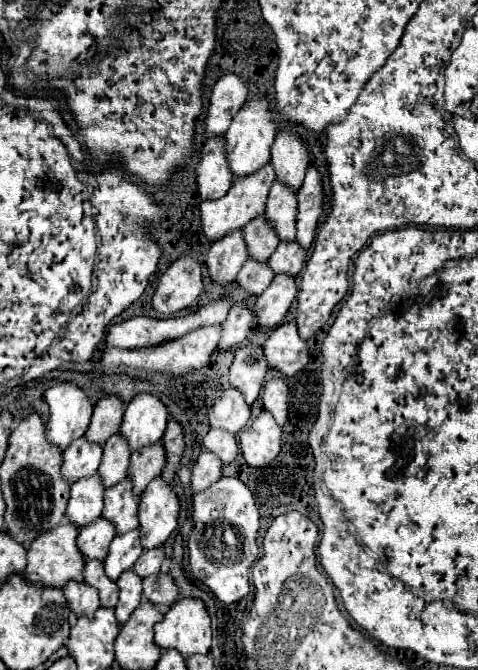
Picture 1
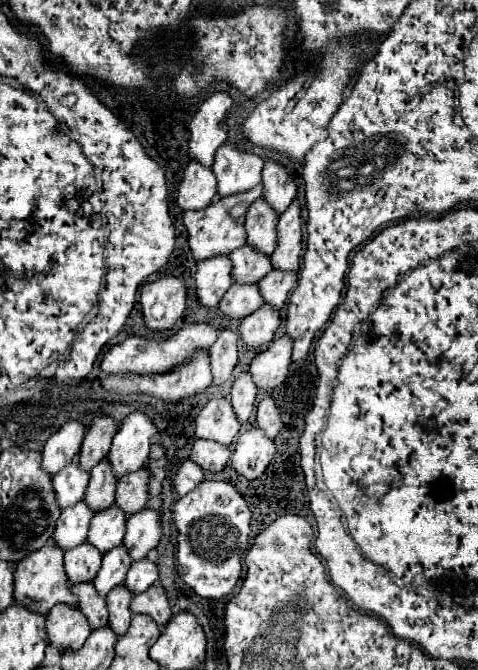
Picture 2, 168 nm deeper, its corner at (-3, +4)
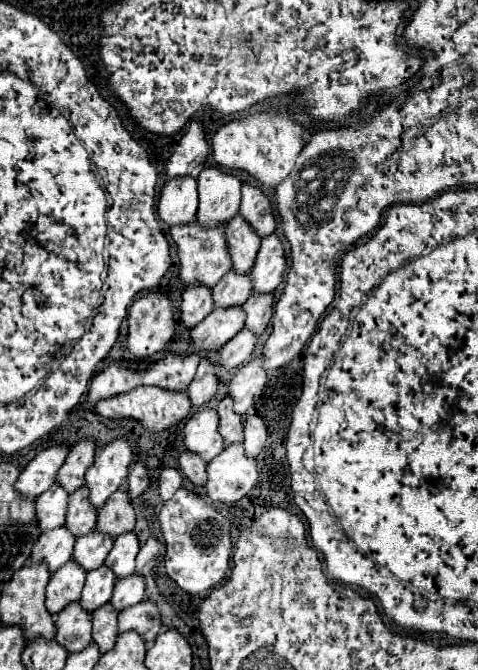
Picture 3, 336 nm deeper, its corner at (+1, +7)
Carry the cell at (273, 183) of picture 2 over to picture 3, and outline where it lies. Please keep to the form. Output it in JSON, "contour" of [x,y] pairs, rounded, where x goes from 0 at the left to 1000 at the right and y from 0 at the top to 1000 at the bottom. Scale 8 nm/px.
{"contour":[[[513,273],[508,276],[508,297],[500,318],[525,333],[525,339],[546,351],[563,351],[575,345],[575,321],[571,321],[571,300],[554,291],[554,285],[538,276]]]}

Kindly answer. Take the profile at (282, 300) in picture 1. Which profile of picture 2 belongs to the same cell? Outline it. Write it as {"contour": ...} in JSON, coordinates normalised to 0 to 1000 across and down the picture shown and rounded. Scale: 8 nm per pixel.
{"contour":[[[550,454],[542,463],[517,472],[517,478],[504,478],[496,493],[517,522],[546,525],[571,507],[579,490],[584,490],[584,466],[575,466],[563,454]]]}

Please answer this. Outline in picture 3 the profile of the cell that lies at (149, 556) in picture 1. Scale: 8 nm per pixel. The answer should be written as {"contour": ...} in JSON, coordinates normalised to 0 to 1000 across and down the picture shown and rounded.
{"contour":[[[278,855],[274,861],[249,861],[236,879],[236,891],[232,891],[232,903],[253,912],[266,909],[291,897],[299,897],[299,885],[303,885],[303,861]]]}

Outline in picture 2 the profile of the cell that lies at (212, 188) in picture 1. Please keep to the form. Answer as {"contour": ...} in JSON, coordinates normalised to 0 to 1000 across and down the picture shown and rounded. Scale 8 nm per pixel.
{"contour":[[[391,245],[383,254],[383,266],[370,284],[370,304],[379,313],[425,313],[446,301],[450,293],[450,263],[441,263],[441,251],[416,251],[416,245]]]}

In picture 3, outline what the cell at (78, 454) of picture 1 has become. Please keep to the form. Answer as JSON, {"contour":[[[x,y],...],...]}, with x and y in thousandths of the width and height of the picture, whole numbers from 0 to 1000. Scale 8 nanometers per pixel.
{"contour":[[[111,724],[98,736],[77,742],[77,772],[86,793],[123,787],[136,781],[144,736],[128,724]]]}

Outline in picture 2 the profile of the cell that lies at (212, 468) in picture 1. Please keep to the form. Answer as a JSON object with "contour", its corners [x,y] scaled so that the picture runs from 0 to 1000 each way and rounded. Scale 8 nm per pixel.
{"contour":[[[387,687],[374,696],[374,704],[366,707],[366,716],[362,716],[370,740],[387,740],[391,734],[400,734],[425,716],[429,716],[429,704],[412,693],[400,693],[400,687]]]}

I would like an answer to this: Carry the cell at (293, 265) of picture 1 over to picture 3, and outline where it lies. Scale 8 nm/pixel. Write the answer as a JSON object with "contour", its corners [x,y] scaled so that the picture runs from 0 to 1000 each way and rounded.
{"contour":[[[529,437],[508,455],[508,461],[517,464],[513,485],[529,497],[546,500],[559,491],[567,473],[571,473],[571,455],[575,455],[571,437]]]}

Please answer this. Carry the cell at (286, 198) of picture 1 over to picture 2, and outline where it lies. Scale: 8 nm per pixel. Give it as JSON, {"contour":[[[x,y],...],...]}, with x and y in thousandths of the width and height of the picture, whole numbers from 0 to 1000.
{"contour":[[[533,299],[513,322],[513,346],[517,364],[546,379],[567,379],[575,373],[575,334],[584,322],[550,304],[550,299]]]}

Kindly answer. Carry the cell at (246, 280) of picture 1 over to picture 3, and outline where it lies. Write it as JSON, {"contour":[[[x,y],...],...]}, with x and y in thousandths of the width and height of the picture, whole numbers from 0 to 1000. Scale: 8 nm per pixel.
{"contour":[[[450,458],[408,491],[400,491],[400,506],[412,524],[458,524],[492,497],[508,488],[508,458],[458,461]]]}

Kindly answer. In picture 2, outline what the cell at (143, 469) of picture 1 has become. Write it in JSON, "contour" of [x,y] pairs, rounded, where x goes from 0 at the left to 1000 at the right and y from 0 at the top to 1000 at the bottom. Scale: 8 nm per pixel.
{"contour":[[[308,699],[274,704],[274,710],[257,710],[257,716],[245,719],[241,752],[266,767],[266,773],[295,764],[308,743]]]}

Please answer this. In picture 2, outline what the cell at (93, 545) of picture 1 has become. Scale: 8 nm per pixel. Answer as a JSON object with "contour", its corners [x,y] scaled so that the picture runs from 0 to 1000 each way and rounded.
{"contour":[[[169,812],[136,824],[136,857],[149,875],[169,869],[190,869],[211,848],[211,824],[190,812]]]}

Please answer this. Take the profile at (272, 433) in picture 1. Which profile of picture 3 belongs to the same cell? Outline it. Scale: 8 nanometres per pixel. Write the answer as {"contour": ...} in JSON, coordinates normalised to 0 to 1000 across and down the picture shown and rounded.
{"contour":[[[479,664],[433,694],[429,733],[446,751],[492,751],[538,721],[538,685],[517,682],[504,664]]]}

